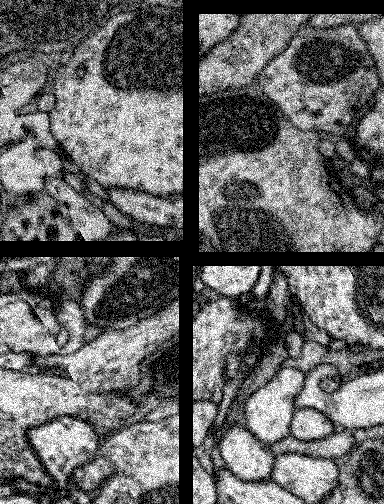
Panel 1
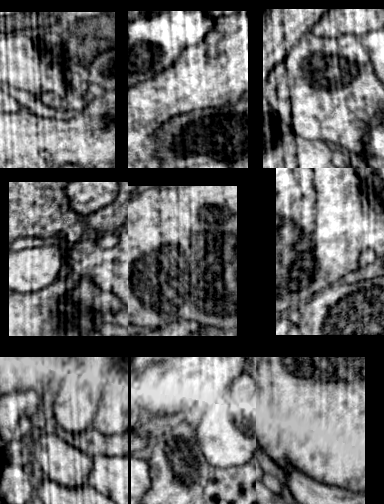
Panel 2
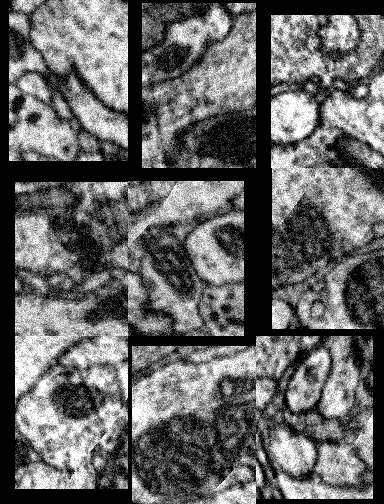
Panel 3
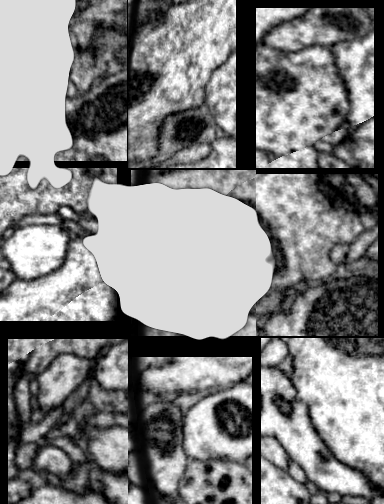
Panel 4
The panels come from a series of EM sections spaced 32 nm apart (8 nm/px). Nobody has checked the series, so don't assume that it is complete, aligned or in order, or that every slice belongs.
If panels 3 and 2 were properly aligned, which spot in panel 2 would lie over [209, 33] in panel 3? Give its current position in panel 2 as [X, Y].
[179, 35]

